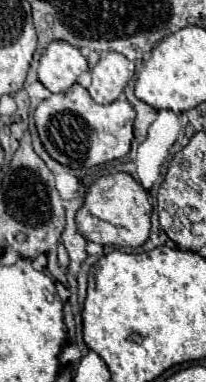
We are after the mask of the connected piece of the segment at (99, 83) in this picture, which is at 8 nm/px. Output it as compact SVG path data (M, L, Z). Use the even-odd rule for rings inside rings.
M100 52L100 58L92 66L90 66L90 62L88 63L90 74L92 74L92 84L88 86L88 92L96 104L112 104L134 76L134 64L118 52Z

